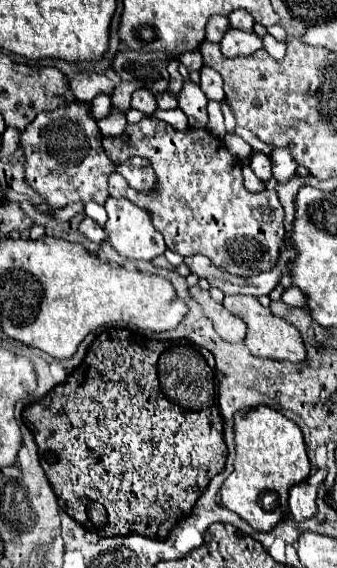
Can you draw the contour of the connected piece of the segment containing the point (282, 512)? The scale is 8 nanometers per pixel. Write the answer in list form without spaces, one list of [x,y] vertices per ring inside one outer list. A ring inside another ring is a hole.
[[[258,405],[234,413],[234,471],[220,487],[222,505],[240,515],[252,529],[270,531],[288,517],[288,489],[310,473],[300,427],[280,411]]]

